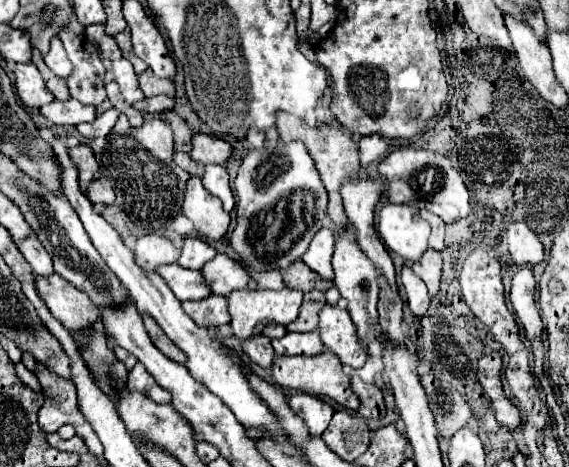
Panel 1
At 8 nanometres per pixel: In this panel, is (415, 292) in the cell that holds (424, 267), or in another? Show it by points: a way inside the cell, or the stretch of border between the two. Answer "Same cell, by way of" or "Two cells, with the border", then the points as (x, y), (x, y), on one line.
Two cells, with the border (404, 266), (408, 266), (420, 277), (426, 284), (428, 293), (432, 297)

